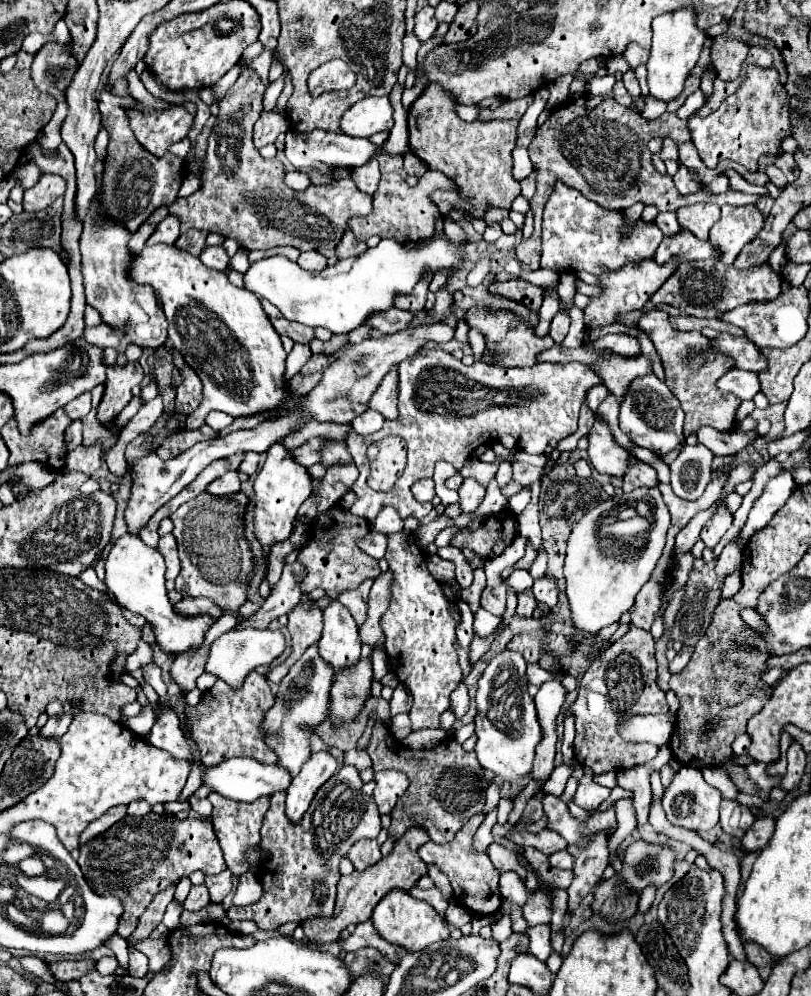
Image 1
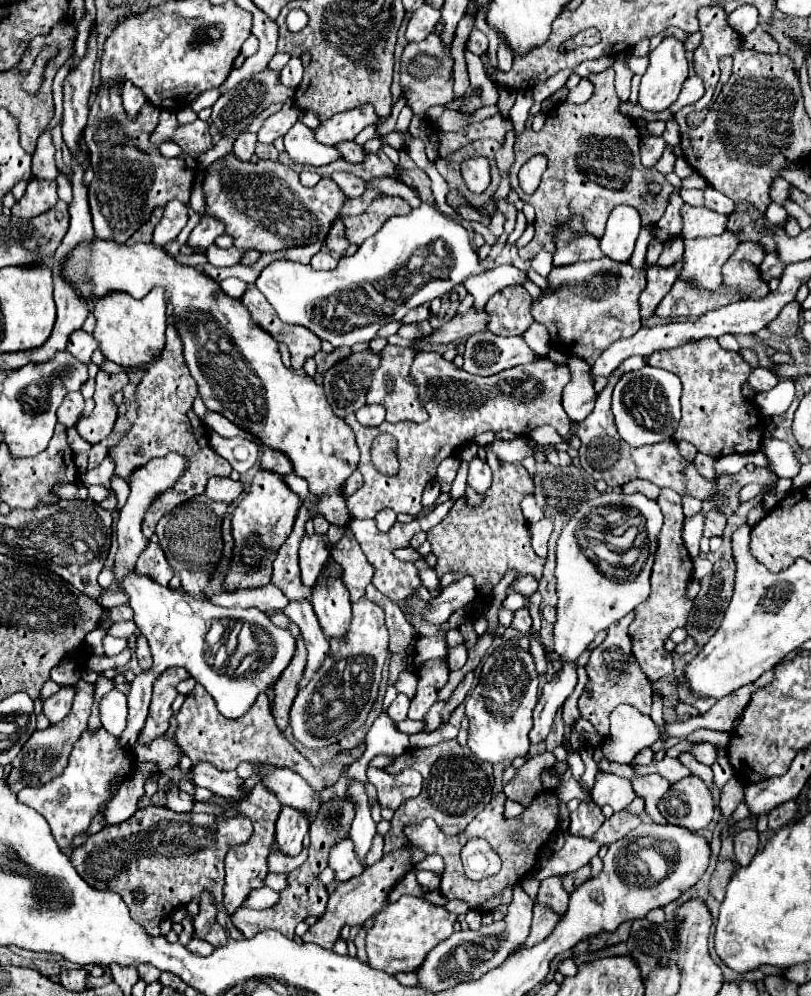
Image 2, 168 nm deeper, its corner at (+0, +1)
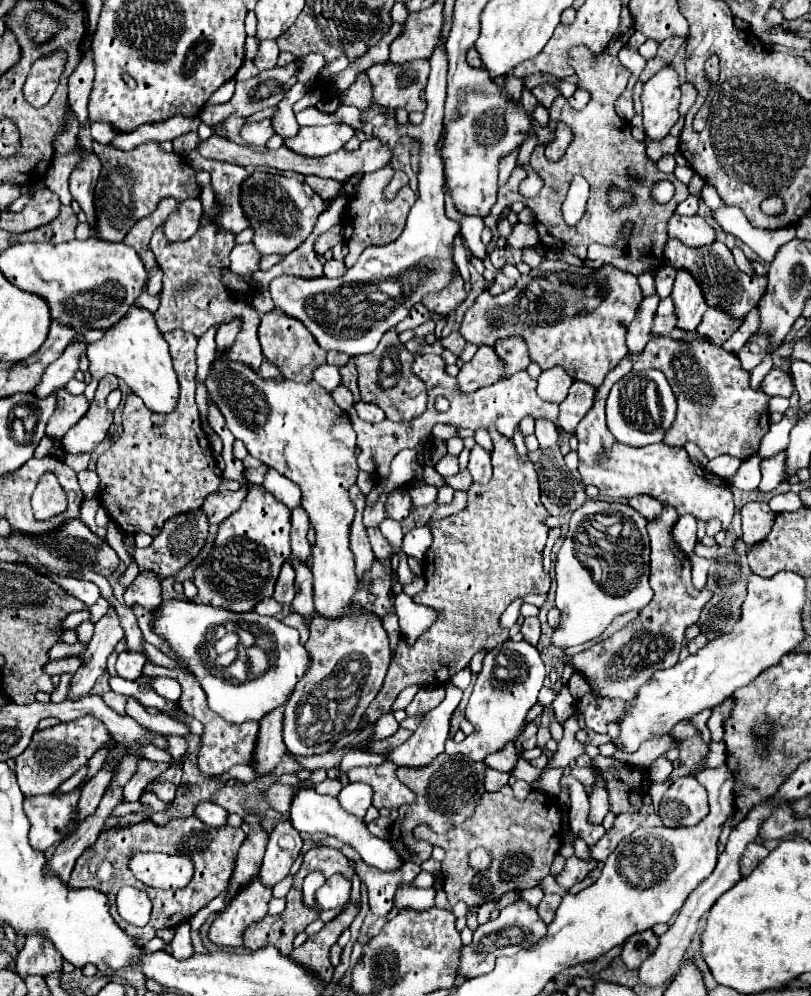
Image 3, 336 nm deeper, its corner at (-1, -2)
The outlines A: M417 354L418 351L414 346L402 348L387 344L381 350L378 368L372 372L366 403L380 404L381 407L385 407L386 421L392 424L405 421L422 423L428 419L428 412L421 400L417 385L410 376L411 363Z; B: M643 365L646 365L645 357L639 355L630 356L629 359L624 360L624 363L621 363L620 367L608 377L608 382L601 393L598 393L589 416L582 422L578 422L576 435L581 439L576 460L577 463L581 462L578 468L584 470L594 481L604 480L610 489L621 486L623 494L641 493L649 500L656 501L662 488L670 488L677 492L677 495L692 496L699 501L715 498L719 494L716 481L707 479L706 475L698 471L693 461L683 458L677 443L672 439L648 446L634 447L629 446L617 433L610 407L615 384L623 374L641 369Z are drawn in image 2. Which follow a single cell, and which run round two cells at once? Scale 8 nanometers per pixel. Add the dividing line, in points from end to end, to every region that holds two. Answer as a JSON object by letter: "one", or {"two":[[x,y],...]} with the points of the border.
{"A":"one","B":{"two":[[622,487],[628,481],[639,478],[652,482],[659,489]]}}

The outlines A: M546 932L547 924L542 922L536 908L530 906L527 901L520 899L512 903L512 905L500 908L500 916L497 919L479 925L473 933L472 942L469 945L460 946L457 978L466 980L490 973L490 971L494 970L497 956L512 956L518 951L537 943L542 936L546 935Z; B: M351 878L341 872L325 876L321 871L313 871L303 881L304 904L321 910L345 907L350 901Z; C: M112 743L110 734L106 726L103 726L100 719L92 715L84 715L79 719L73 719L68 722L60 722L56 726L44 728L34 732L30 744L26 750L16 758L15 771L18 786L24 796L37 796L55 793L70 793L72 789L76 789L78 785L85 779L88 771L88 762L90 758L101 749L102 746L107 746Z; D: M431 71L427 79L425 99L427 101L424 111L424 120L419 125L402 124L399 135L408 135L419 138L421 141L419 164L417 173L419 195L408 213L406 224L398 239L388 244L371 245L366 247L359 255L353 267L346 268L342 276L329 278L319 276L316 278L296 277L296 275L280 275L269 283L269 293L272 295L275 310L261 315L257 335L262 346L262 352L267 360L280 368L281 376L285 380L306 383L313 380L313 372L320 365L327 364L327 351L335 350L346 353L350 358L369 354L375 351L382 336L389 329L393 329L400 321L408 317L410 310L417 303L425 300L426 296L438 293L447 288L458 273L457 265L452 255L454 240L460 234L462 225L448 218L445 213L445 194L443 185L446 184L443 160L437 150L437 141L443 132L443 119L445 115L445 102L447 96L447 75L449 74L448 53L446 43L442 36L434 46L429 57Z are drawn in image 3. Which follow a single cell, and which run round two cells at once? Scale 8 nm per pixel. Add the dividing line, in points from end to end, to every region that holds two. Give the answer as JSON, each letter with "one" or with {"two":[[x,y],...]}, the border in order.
{"A":"one","B":{"two":[[328,877],[314,894],[315,903],[319,907]]},"C":{"two":[[86,764],[84,763],[55,790]]},"D":{"two":[[275,310],[278,309],[288,316],[297,319],[315,341],[323,349],[327,350]]}}

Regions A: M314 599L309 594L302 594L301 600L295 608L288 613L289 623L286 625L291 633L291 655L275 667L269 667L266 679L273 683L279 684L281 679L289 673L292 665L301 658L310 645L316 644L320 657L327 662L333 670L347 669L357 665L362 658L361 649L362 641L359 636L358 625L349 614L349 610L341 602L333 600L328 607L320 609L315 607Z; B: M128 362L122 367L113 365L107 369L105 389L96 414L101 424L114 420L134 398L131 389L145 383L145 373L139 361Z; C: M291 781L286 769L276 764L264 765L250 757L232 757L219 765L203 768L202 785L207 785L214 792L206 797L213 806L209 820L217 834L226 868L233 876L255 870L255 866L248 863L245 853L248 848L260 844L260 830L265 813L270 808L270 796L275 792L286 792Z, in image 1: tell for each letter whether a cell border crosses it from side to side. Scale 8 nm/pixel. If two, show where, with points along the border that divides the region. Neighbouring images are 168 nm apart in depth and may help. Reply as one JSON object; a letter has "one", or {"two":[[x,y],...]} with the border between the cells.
{"A":{"two":[[324,609],[322,611],[323,627],[316,643]]},"B":"one","C":{"two":[[213,793],[242,802],[251,802],[261,795],[269,796]]}}

